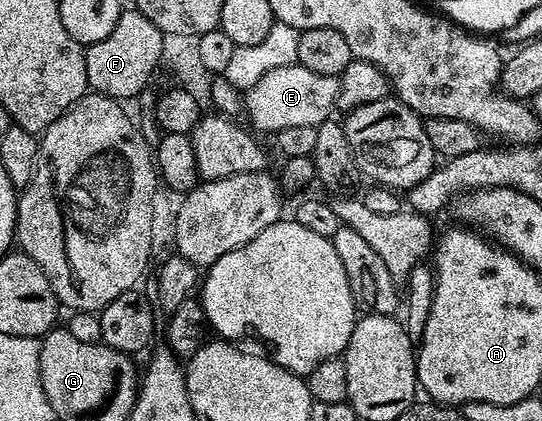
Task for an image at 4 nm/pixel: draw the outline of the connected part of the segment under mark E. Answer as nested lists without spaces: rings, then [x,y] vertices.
[[[296,63],[269,70],[255,86],[246,90],[244,106],[246,116],[249,115],[252,128],[256,132],[276,133],[296,125],[316,127],[330,118],[339,96],[340,80],[336,76],[313,73]]]

